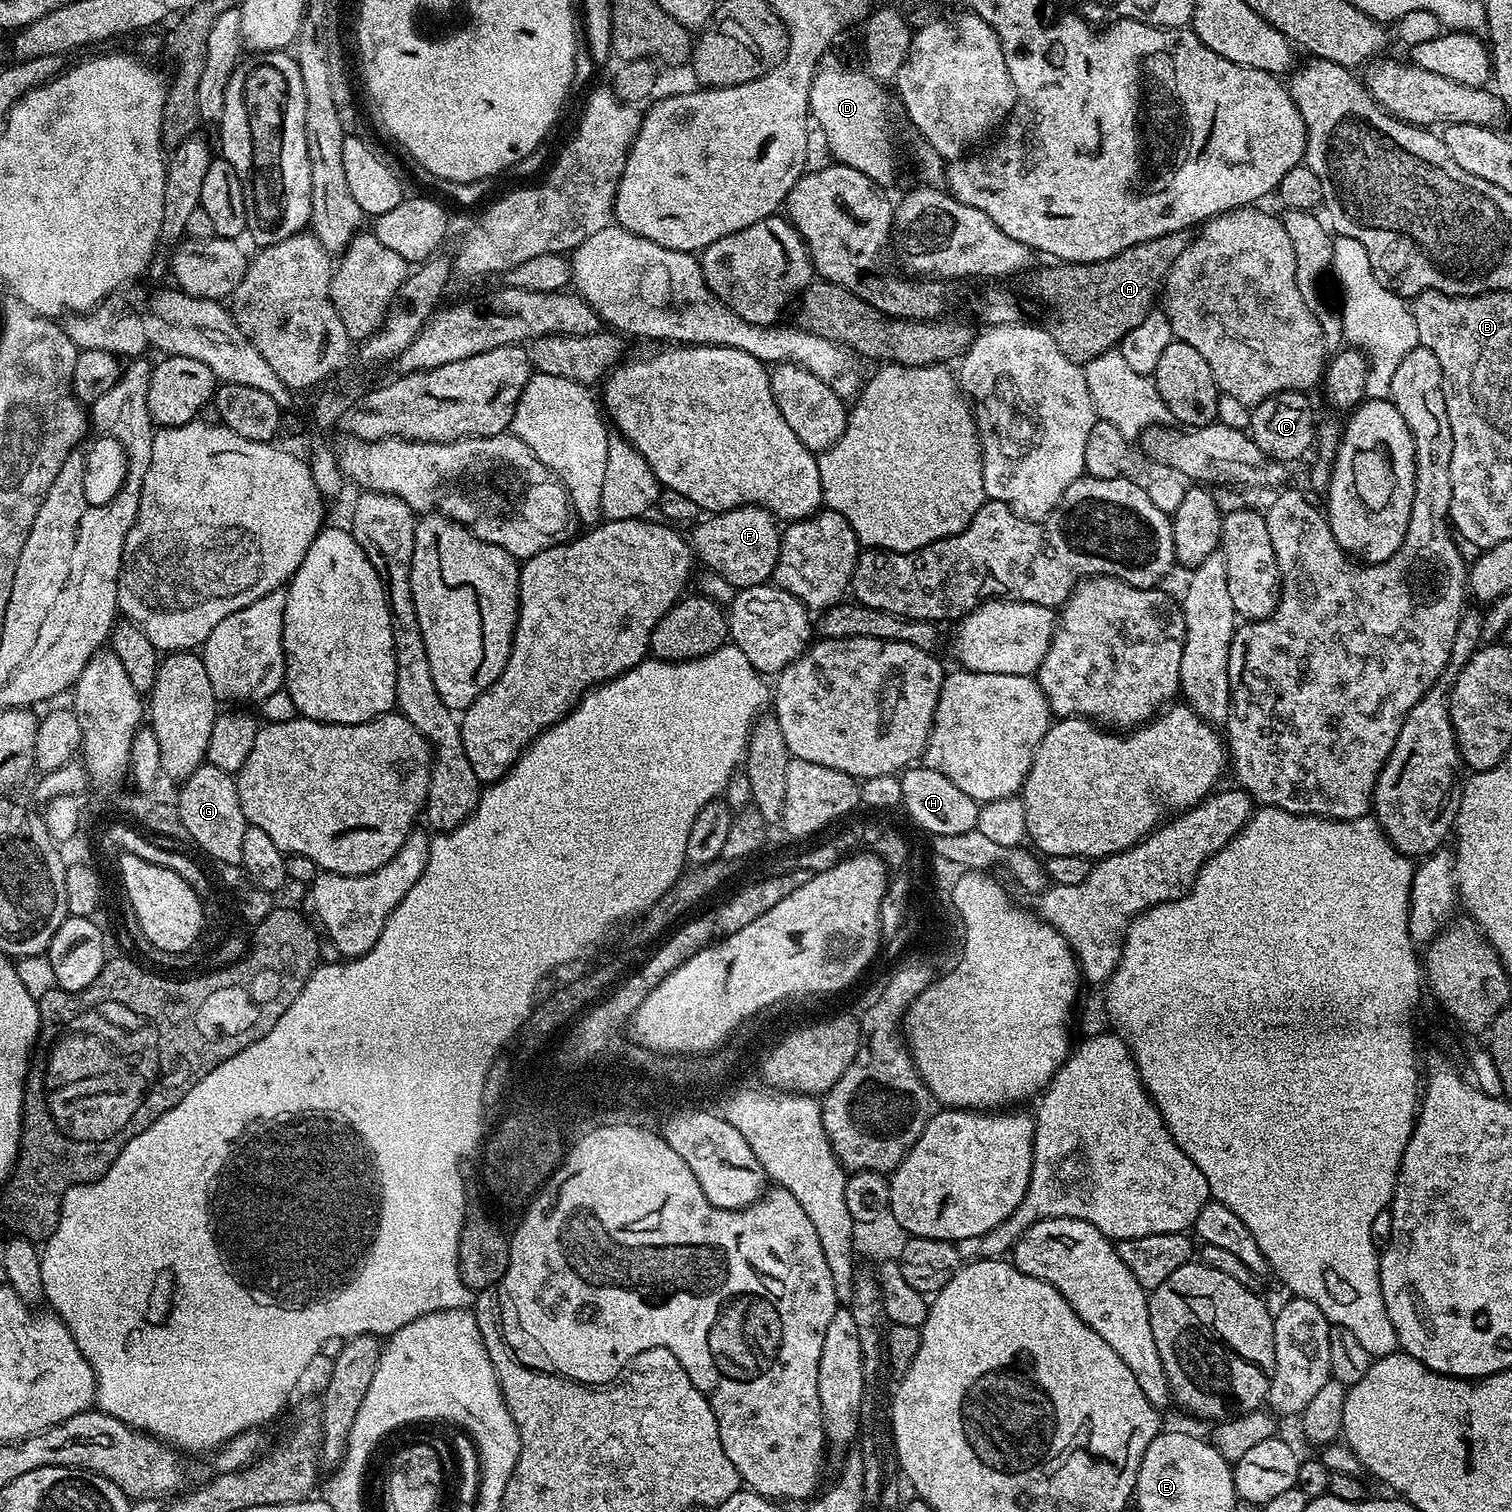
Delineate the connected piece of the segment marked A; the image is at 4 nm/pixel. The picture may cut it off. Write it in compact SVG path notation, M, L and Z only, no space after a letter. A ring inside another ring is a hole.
M1188 230L1171 232L1130 246L1114 258L1089 264L1052 262L1049 268L1037 267L1036 296L1048 311L1046 327L1058 342L1058 350L1084 366L1098 354L1115 349L1121 338L1157 307L1170 266L1178 262L1178 254L1192 237Z

